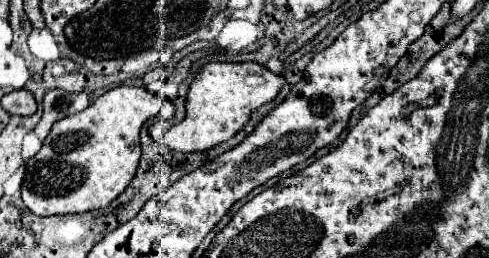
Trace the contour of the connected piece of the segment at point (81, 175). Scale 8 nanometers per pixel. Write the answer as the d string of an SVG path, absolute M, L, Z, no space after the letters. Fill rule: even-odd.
M120 85L98 99L94 99L84 111L68 115L56 121L42 143L42 149L26 163L26 173L22 181L22 201L24 205L40 217L46 215L66 215L66 213L86 213L92 209L108 207L132 181L138 161L140 161L140 127L154 115L160 115L164 99L150 93L144 87Z

